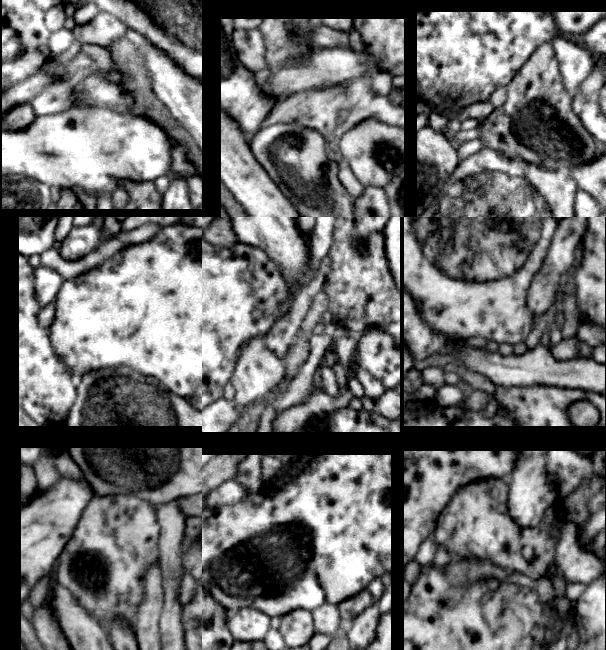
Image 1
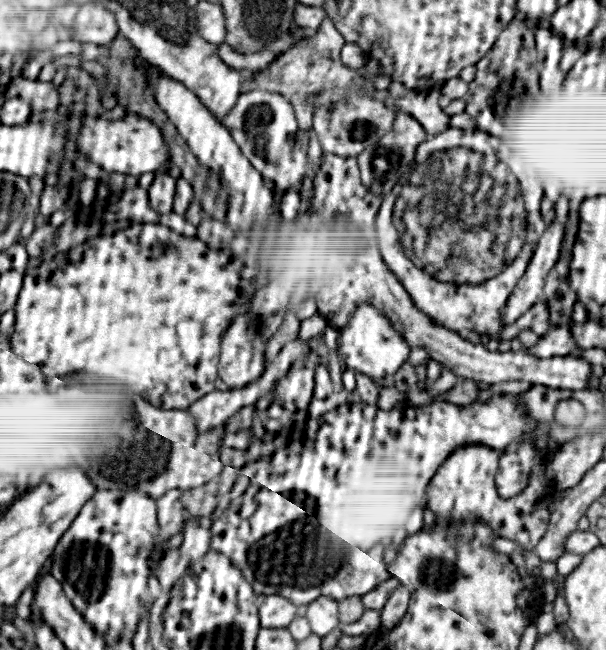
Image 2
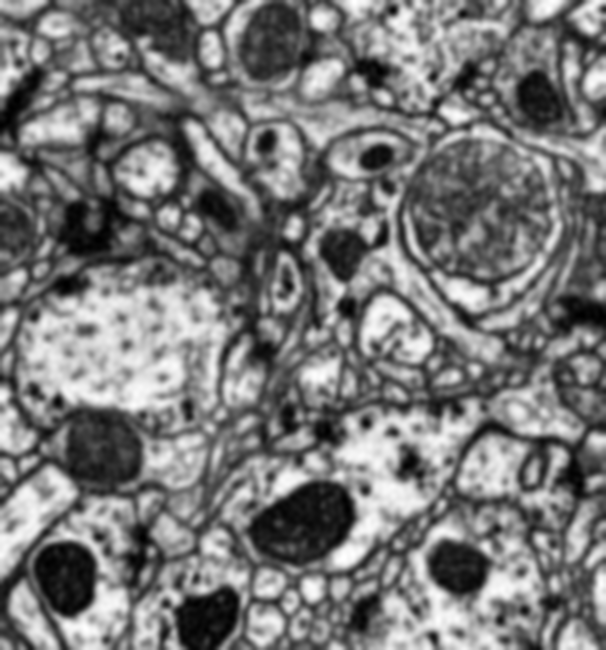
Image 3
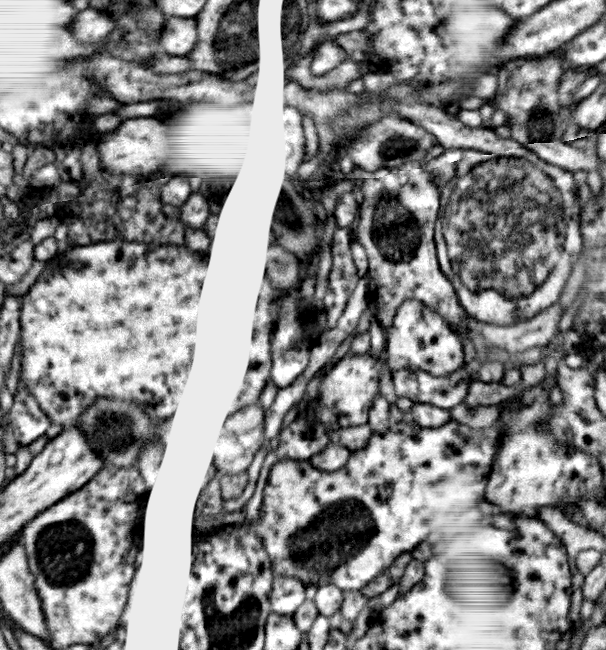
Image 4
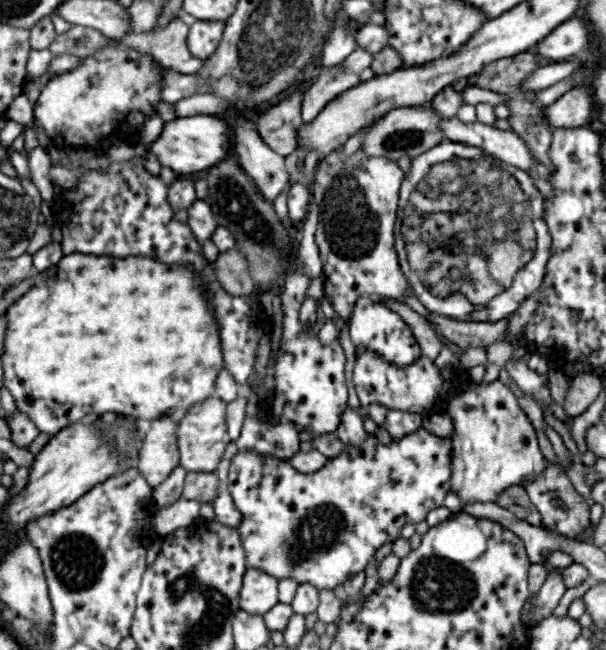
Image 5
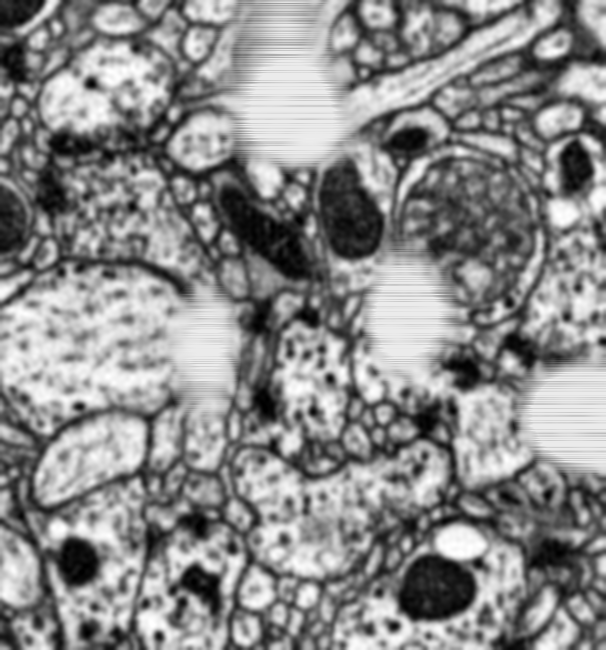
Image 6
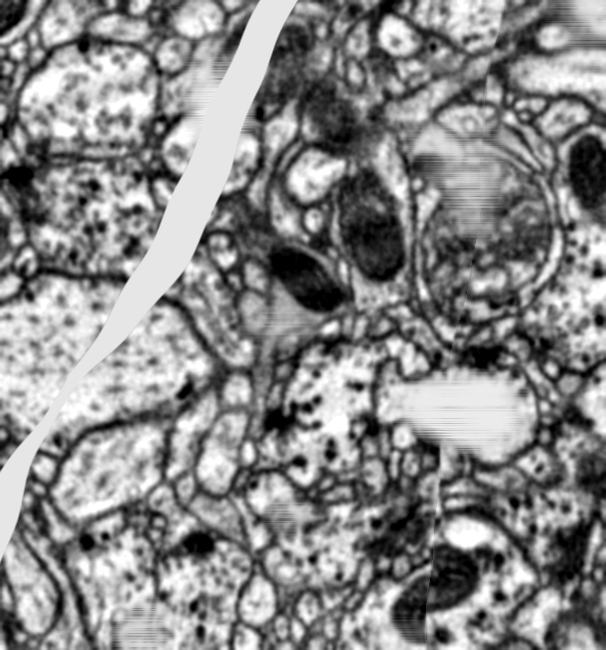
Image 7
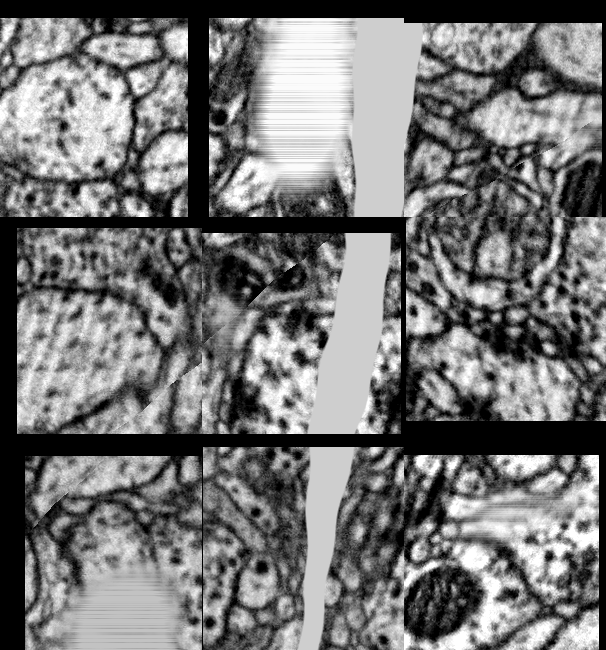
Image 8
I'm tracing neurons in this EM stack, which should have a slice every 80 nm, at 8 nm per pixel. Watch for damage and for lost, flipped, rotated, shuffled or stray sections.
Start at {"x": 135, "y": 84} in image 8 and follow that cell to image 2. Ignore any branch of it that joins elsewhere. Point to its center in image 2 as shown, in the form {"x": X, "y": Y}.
{"x": 211, "y": 20}

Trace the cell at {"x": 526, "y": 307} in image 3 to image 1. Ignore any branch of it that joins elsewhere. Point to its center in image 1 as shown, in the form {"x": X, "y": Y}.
{"x": 542, "y": 292}

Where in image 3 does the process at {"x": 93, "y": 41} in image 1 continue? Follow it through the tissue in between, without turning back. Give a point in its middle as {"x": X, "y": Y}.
{"x": 112, "y": 50}

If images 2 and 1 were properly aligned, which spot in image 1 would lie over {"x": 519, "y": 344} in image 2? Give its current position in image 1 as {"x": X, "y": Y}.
{"x": 533, "y": 346}

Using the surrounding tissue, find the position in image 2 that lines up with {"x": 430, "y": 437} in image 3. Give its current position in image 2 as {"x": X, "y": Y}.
{"x": 407, "y": 443}

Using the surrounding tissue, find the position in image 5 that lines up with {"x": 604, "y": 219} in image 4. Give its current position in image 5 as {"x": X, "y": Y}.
{"x": 575, "y": 220}

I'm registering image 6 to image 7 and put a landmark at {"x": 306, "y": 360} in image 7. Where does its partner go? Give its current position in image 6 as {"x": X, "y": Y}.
{"x": 285, "y": 333}

